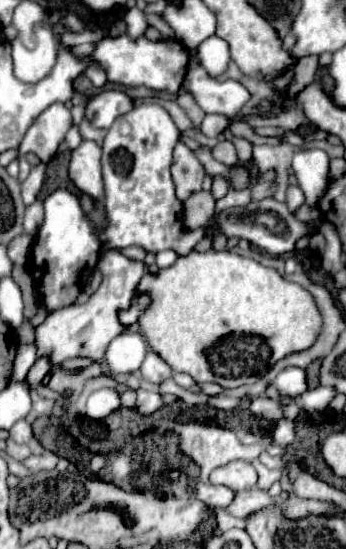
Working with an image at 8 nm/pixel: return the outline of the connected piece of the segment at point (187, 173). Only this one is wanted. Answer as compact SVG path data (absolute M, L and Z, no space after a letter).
M178 141L174 149L174 161L172 161L172 179L176 185L176 195L180 201L188 199L192 193L202 189L202 181L206 177L206 171L198 157L188 149L182 141Z

